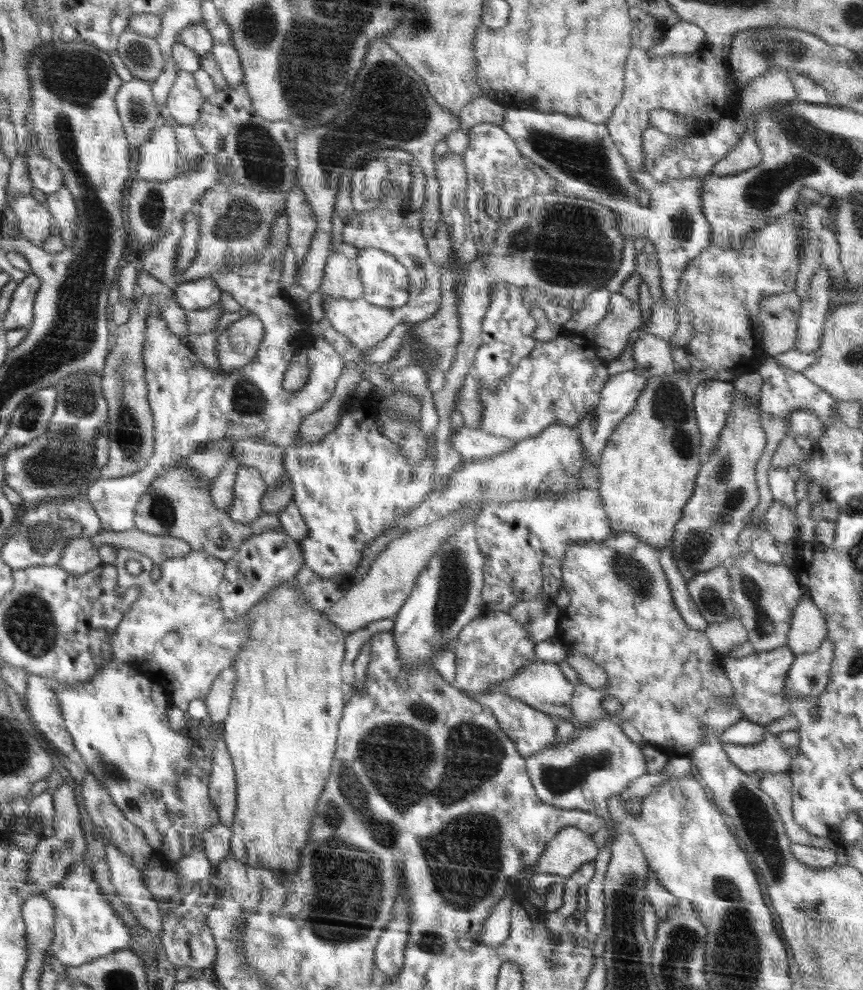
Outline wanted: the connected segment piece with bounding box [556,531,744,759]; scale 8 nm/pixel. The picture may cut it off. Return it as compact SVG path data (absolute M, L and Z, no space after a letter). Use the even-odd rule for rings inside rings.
M628 531L612 532L602 543L582 542L569 545L565 552L561 575L563 578L563 588L568 591L570 602L568 606L561 611L556 635L561 639L566 650L569 652L579 652L588 656L588 658L591 658L600 668L603 668L608 675L608 682L605 684L606 687L599 689L592 688L582 681L574 685L571 700L573 721L577 722L580 725L579 727L585 726L585 724L589 724L589 722L597 722L597 720L601 720L602 718L609 719L619 727L623 722L628 722L628 724L632 724L634 728L638 729L638 732L645 738L646 742L658 748L662 753L667 755L668 758L673 759L674 757L690 756L691 751L703 743L701 741L703 740L703 732L721 735L724 730L730 728L730 726L736 724L739 720L744 719L744 715L740 709L736 709L736 707L730 703L729 696L733 691L733 686L723 670L719 655L715 655L716 650L711 645L710 639L705 633L691 629L680 616L674 604L668 579L659 564L658 553L658 549ZM606 696L612 696L611 698L615 698L620 702L622 705L622 711L620 711L620 713L612 715L608 714L603 709L602 702L605 700Z

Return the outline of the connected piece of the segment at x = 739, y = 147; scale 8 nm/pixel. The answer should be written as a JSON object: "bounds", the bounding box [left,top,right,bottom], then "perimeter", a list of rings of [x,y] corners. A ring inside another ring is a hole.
{"bounds":[710,129,761,177],"perimeter":[[[750,129],[743,134],[741,141],[730,150],[729,154],[713,166],[710,174],[719,177],[729,177],[730,175],[754,168],[760,163],[761,150]]]}

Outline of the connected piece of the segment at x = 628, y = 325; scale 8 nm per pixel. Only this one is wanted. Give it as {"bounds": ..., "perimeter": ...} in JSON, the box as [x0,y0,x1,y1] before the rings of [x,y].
{"bounds":[584,272,642,362],"perimeter":[[[633,272],[622,283],[618,293],[611,293],[611,301],[609,304],[608,314],[593,328],[585,329],[584,335],[590,340],[596,342],[596,350],[594,356],[602,362],[610,362],[619,356],[622,356],[624,349],[629,343],[632,331],[636,331],[642,325],[641,310],[639,308],[639,285],[642,283],[642,277],[638,272]]]}

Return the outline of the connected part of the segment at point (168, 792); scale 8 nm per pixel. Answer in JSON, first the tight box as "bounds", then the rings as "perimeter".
{"bounds":[52,658,219,866],"perimeter":[[[114,658],[85,683],[57,684],[52,689],[57,694],[66,730],[82,757],[82,767],[102,783],[120,812],[145,834],[161,862],[172,866],[188,856],[195,834],[203,834],[218,824],[219,818],[208,794],[209,775],[202,771],[198,761],[194,764],[188,760],[191,753],[188,735],[170,728],[167,717],[170,704],[164,687]]]}

